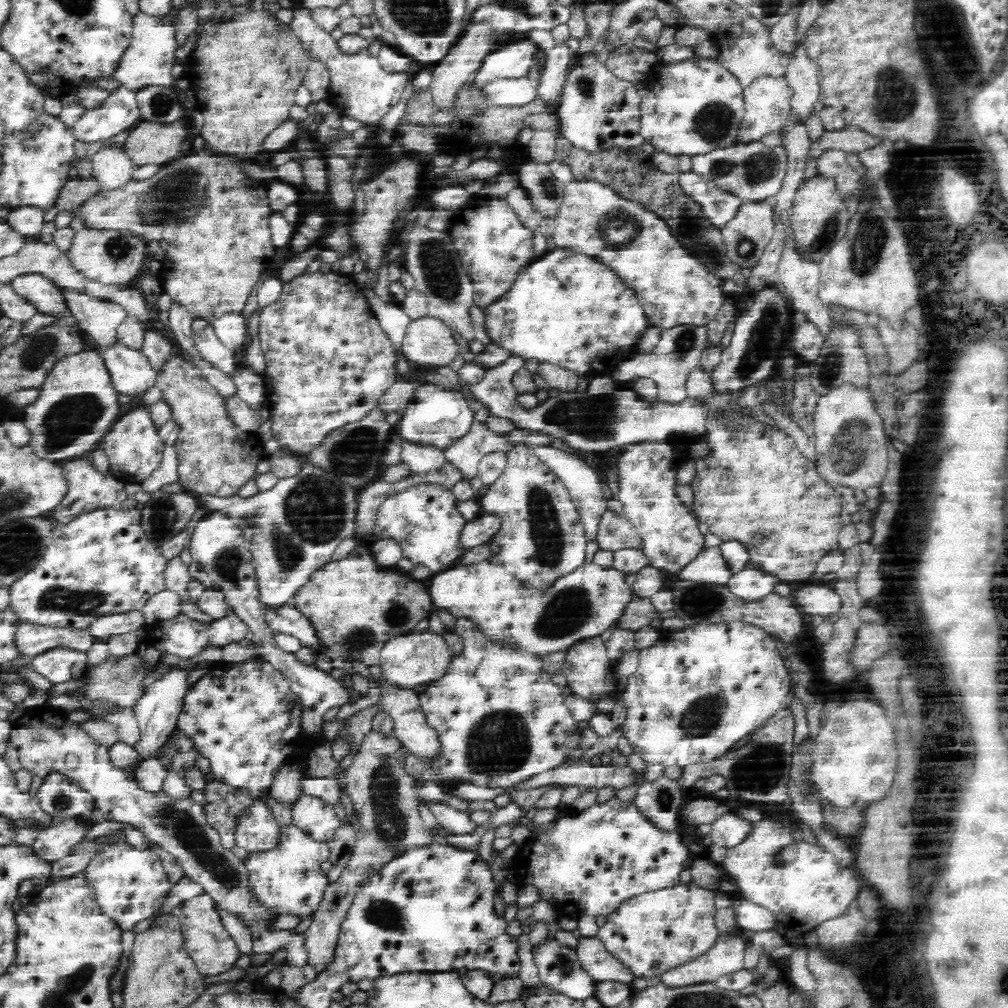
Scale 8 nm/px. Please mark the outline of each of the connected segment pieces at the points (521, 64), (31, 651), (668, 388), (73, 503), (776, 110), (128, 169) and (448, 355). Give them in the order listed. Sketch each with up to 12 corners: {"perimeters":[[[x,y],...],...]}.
{"perimeters":[[[523,35],[487,54],[473,82],[520,78],[540,49]],[[23,622],[16,644],[26,656],[55,648],[87,654],[95,643],[87,628]],[[706,325],[661,331],[652,351],[610,368],[624,386],[656,385],[658,401],[678,404],[708,342]],[[90,460],[61,463],[68,492],[50,519],[112,508],[123,481],[102,476]],[[784,76],[743,88],[738,143],[779,132],[791,111]],[[117,144],[104,145],[90,161],[102,191],[132,180],[136,168]],[[428,315],[409,322],[398,351],[416,366],[449,366],[459,347]]]}

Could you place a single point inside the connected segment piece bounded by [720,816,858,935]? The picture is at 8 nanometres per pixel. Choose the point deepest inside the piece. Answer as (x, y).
(770, 870)

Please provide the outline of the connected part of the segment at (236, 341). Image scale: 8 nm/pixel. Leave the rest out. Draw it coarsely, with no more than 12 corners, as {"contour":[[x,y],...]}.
{"contour":[[242,314],[211,323],[218,341],[232,353],[249,338]]}

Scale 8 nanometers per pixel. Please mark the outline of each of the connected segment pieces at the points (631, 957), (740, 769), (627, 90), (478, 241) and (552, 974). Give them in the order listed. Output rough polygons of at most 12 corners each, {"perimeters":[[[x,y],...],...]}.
{"perimeters":[[[691,882],[634,896],[597,932],[634,976],[700,956],[715,894]],[[786,704],[741,748],[682,768],[740,802],[788,798],[794,718]],[[604,62],[567,74],[560,136],[590,154],[640,147],[637,85]],[[506,199],[462,208],[450,238],[484,310],[536,259]],[[549,939],[532,948],[542,984],[572,1000],[596,982],[574,948]]]}

